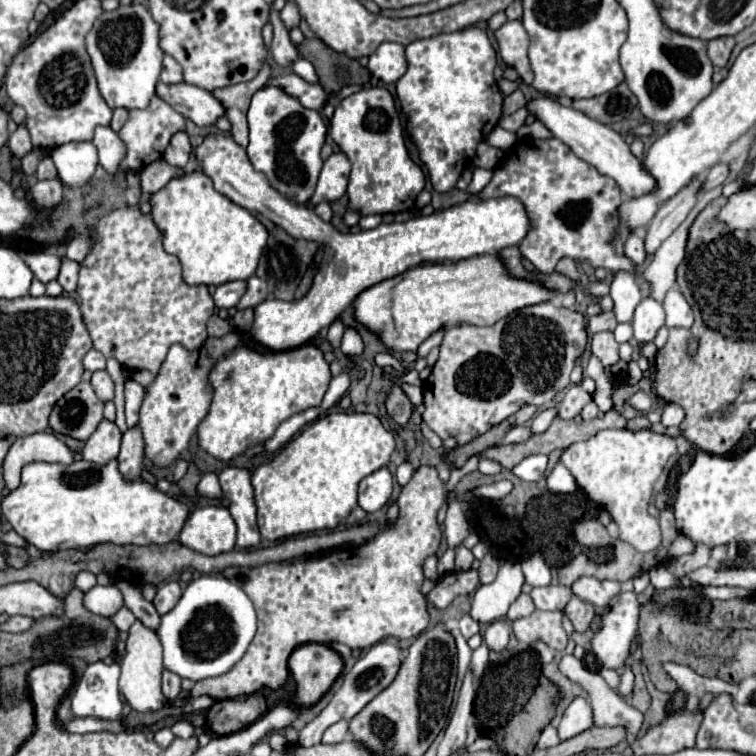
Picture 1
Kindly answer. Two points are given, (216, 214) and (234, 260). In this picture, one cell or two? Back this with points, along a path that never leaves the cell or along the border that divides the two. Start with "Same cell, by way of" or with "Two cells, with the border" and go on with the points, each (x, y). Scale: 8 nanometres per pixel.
Same cell, by way of (219, 237)

